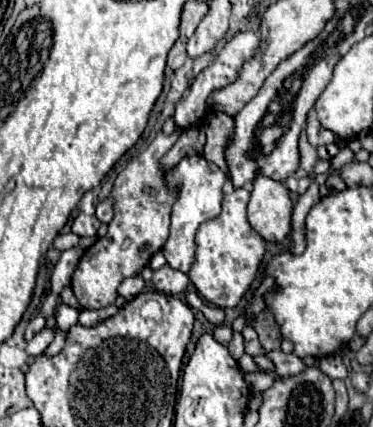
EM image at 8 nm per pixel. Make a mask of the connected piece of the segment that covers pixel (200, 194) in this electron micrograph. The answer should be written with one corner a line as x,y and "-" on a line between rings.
201,155
181,159
179,165
175,165
167,173
167,183
179,193
179,197
173,203
171,233
161,251
173,269
179,269
183,273
187,273
191,269
191,265
195,261
195,233
201,223
215,219
219,215
225,179
227,179
225,173
219,171
219,167
215,167
215,163
205,161
205,157
201,157

